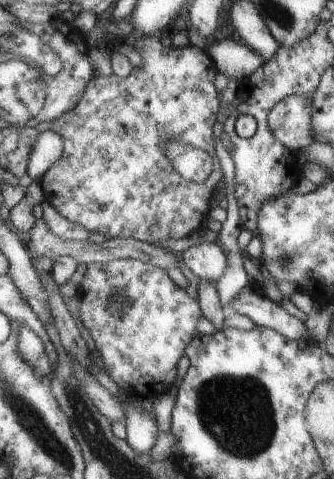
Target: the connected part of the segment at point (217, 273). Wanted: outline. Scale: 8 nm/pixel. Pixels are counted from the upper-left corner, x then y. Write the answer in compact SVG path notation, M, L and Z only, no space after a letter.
M198 242L182 252L183 264L199 279L214 283L225 274L227 256L218 244Z

